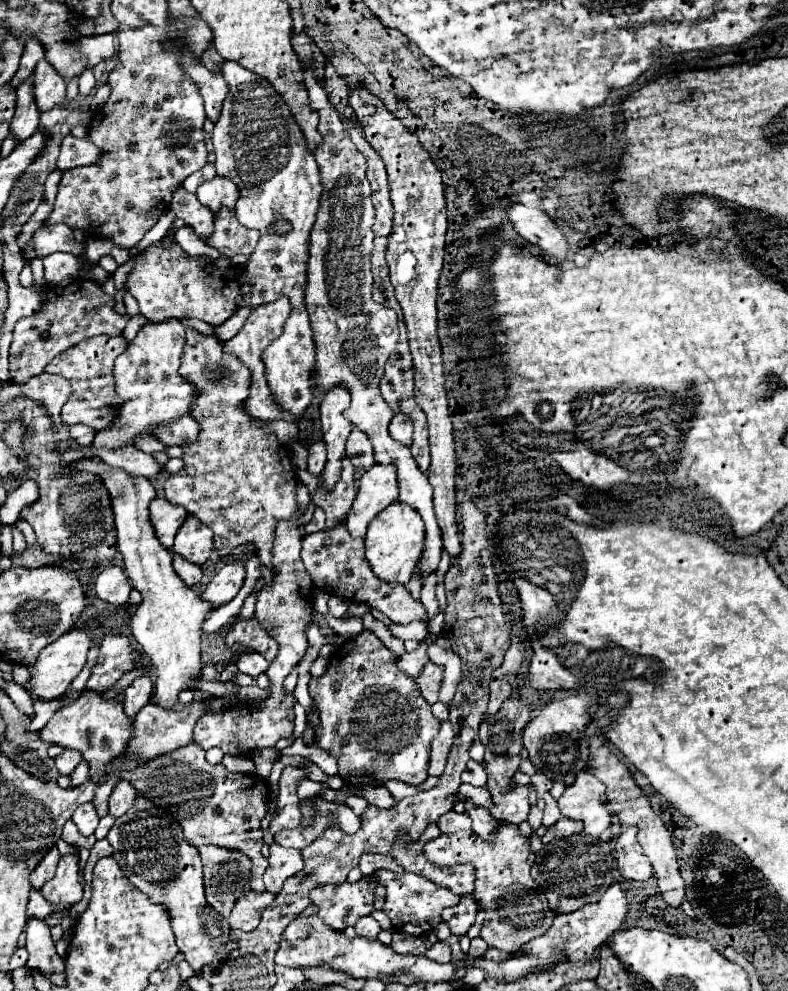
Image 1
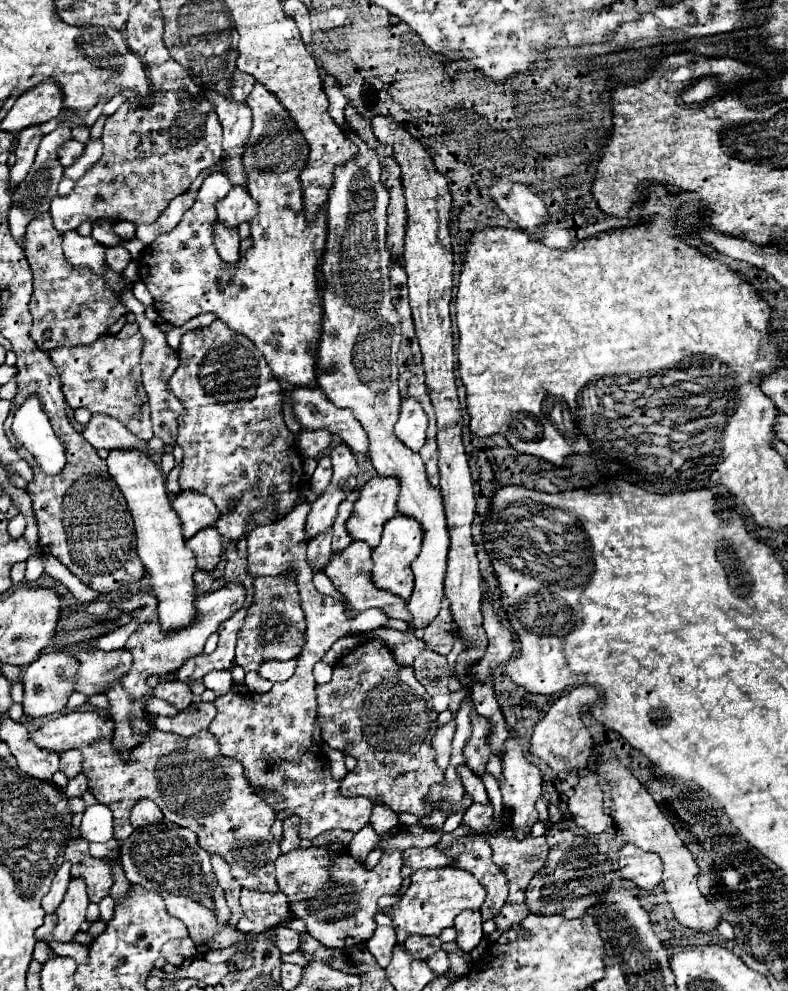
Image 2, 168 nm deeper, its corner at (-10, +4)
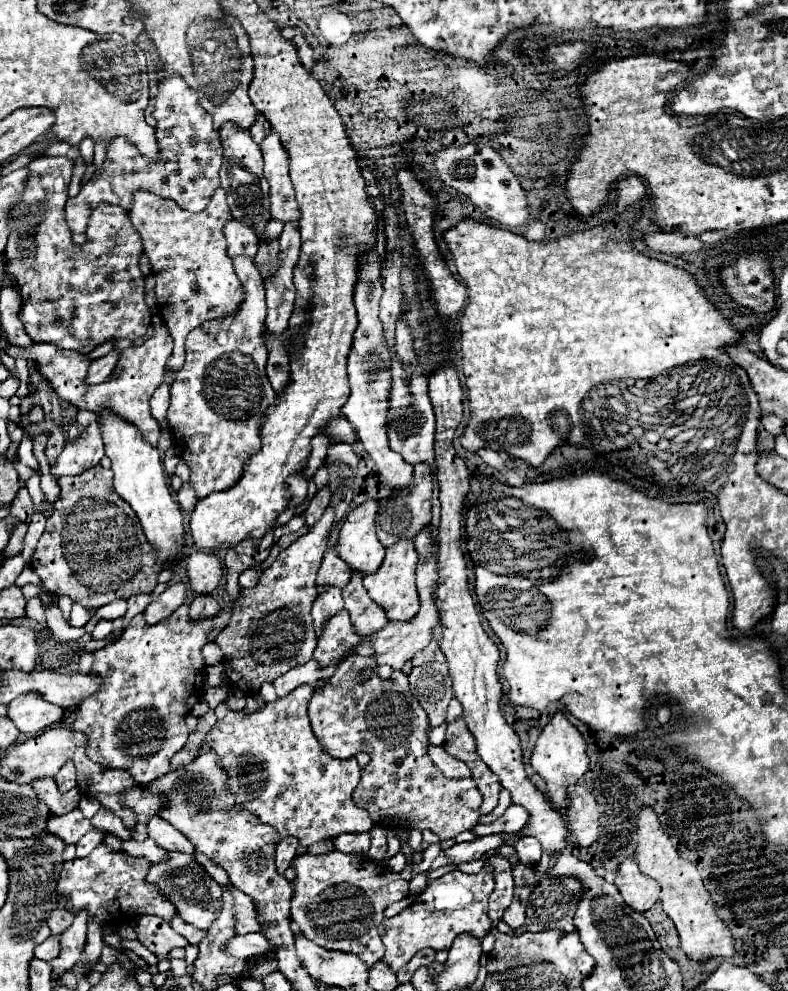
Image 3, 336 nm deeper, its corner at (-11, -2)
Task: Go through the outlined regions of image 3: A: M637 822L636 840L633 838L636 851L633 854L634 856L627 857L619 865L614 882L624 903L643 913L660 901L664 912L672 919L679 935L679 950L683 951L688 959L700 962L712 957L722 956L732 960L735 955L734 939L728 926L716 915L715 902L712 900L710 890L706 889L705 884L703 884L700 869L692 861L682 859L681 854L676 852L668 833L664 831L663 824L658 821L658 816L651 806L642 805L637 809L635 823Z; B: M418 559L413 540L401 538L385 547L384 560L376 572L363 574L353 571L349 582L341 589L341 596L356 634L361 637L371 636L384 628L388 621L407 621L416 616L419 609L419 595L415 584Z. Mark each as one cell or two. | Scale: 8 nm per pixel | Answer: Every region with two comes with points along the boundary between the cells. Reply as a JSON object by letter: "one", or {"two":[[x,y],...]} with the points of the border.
{"A":{"two":[[633,856],[639,868],[659,884],[659,900]]},"B":{"two":[[363,574],[363,588],[367,595],[384,611],[389,620]]}}

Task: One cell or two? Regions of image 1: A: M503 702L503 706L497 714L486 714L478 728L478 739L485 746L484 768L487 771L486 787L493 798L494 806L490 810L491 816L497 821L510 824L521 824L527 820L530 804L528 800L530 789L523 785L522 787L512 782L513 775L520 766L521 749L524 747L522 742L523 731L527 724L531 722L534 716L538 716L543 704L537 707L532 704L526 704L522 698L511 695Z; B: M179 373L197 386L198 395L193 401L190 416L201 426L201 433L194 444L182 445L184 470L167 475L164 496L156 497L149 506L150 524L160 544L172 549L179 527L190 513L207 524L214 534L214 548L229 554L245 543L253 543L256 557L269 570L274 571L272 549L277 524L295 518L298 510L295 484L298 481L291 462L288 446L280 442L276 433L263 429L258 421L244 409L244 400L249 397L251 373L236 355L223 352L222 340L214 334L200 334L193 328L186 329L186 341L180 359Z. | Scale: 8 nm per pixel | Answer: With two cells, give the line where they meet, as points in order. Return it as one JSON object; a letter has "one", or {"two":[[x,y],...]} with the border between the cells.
{"A":"one","B":{"two":[[163,497],[173,504],[180,505],[187,513]]}}

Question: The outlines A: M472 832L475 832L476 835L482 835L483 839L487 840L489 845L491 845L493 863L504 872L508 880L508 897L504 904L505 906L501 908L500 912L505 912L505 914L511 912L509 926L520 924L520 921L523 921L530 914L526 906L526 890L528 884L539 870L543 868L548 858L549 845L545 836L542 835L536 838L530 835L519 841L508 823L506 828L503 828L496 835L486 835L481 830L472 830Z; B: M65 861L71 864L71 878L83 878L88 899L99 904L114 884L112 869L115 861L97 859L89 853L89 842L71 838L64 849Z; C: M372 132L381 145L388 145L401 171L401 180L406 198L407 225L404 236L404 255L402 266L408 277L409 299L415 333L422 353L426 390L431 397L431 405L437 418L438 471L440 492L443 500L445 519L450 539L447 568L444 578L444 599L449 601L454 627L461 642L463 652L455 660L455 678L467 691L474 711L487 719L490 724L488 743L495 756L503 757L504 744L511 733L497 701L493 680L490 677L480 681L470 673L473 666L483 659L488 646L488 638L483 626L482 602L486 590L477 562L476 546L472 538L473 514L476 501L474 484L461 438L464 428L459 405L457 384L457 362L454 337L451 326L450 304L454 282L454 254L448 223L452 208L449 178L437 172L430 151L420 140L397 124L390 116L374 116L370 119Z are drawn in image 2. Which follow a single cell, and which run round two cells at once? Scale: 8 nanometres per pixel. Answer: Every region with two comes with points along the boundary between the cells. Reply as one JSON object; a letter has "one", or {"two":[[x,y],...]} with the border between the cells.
{"A":"one","B":"one","C":"one"}

